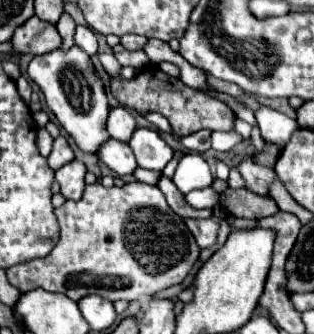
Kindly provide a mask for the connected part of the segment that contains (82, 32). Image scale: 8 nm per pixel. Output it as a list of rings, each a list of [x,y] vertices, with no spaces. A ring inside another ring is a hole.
[[[77,25],[75,27],[75,43],[85,49],[85,53],[95,55],[97,53],[97,39],[95,33],[87,25]]]

